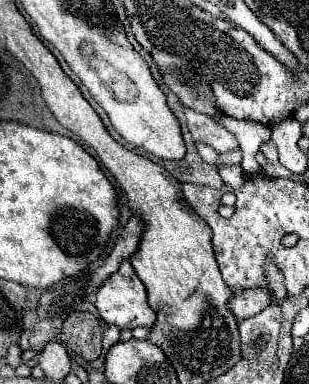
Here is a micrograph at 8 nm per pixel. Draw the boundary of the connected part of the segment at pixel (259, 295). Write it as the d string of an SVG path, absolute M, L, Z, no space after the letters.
M244 289L240 293L234 293L234 297L228 301L228 311L236 321L244 321L268 307L270 301L272 297L264 289Z

